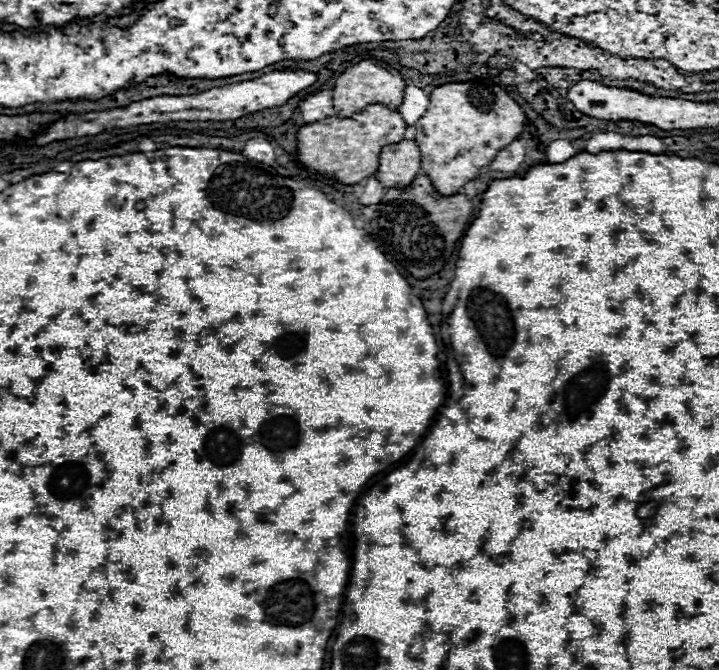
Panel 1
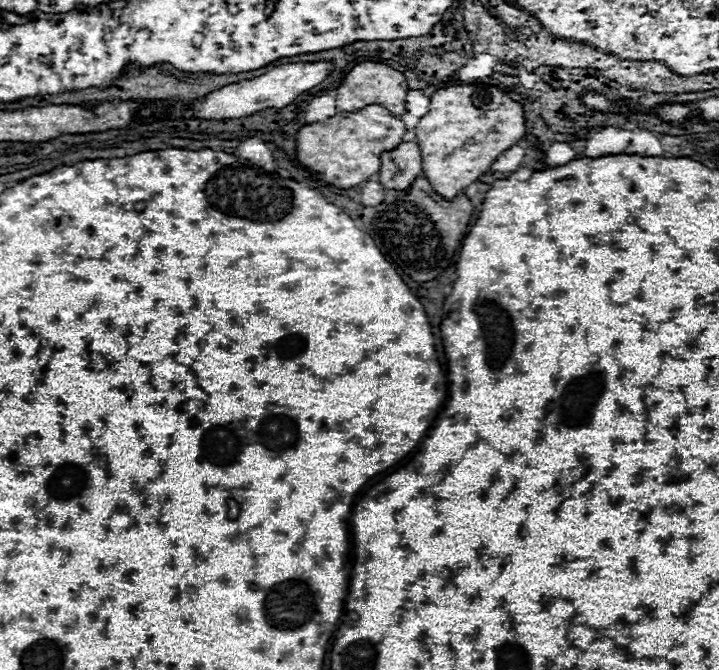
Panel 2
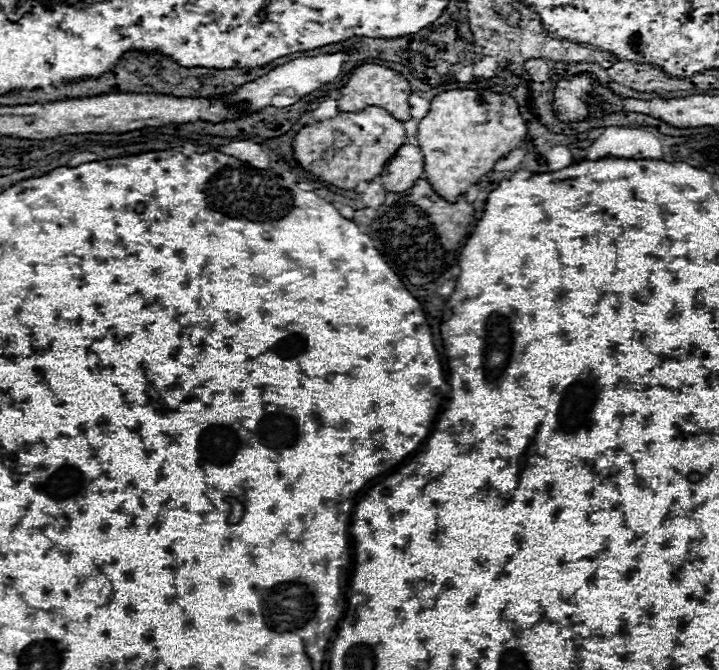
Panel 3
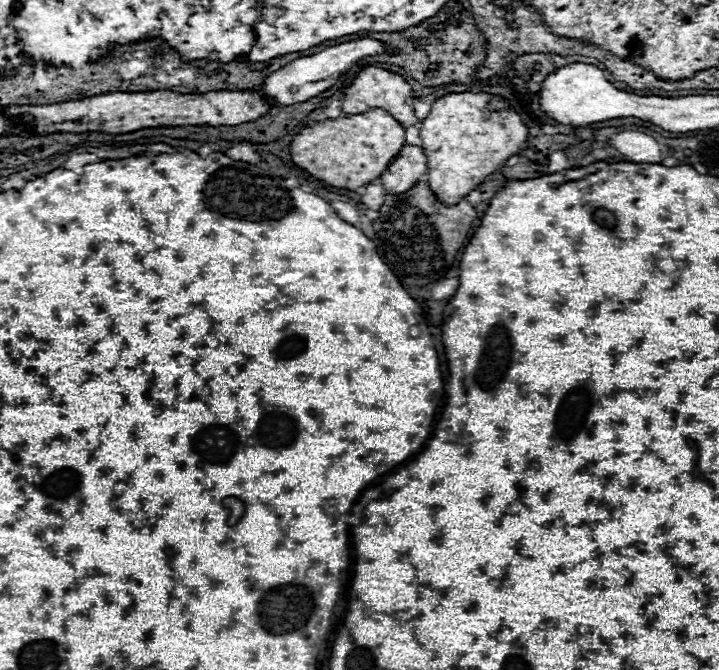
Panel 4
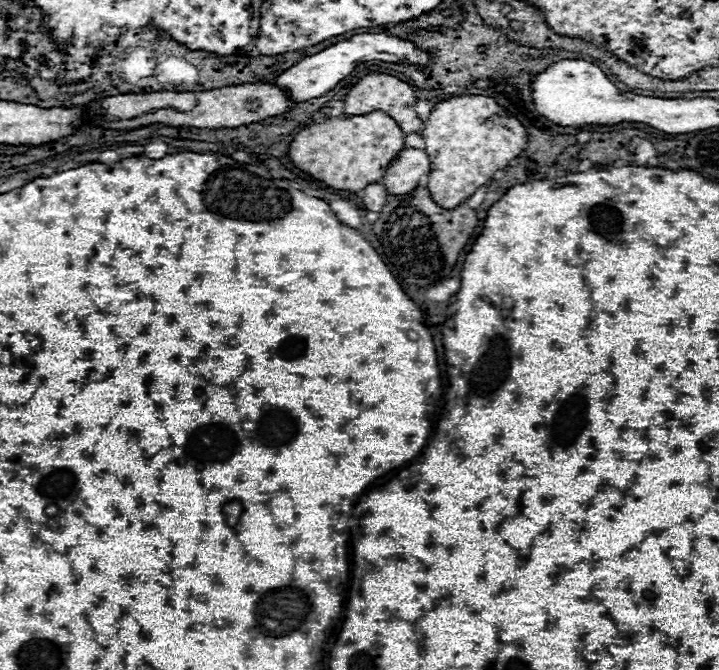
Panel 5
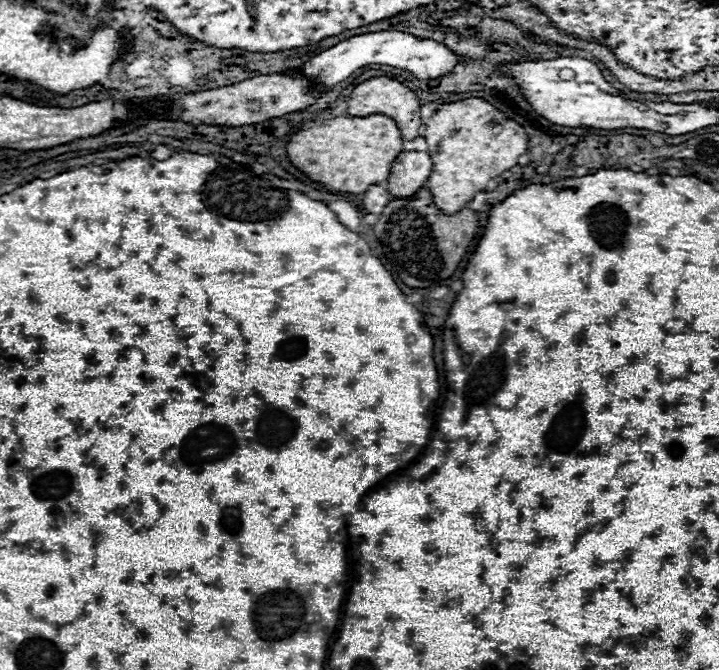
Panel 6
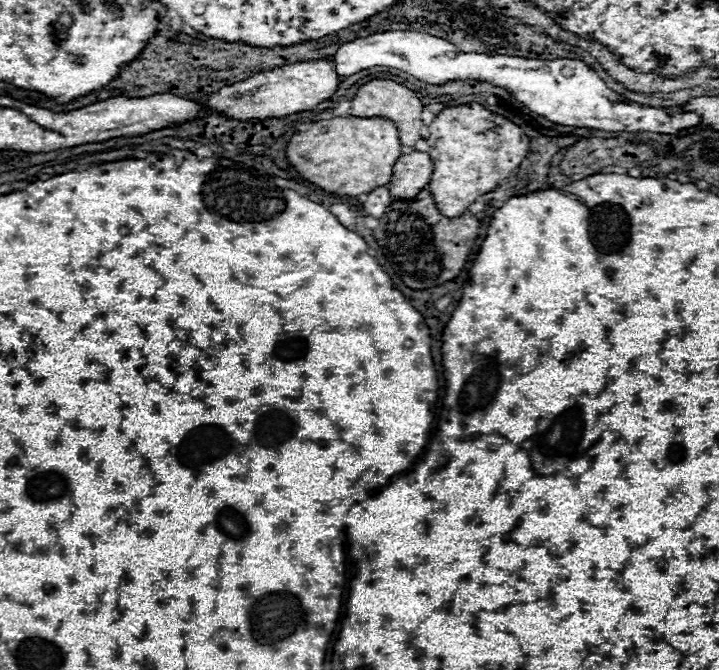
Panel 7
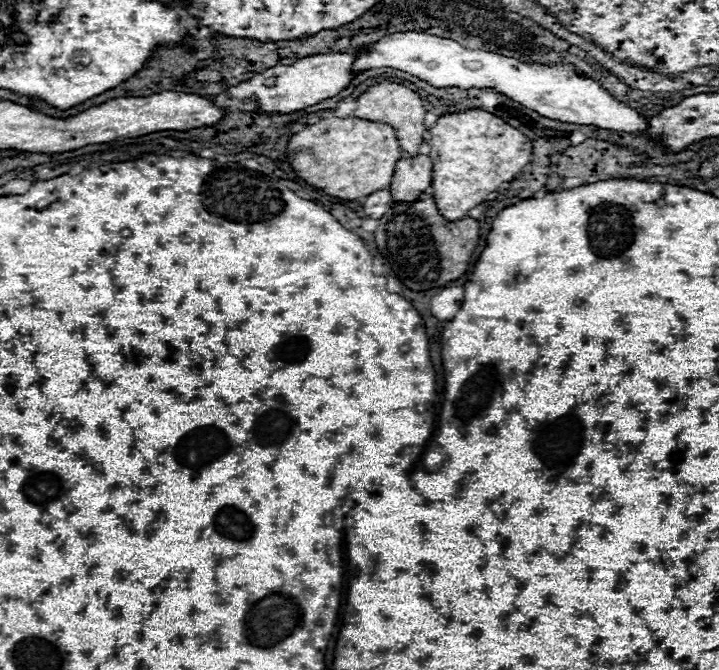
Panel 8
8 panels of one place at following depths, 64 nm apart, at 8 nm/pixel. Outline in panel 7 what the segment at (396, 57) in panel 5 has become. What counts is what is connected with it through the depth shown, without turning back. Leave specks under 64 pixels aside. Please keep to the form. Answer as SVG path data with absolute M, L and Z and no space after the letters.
M380 32L366 38L356 38L352 42L342 44L332 56L326 56L336 62L338 78L348 78L356 74L358 70L370 68L370 66L388 66L398 68L402 72L408 72L410 76L428 82L428 84L444 84L454 78L480 78L488 80L494 86L506 88L516 100L520 100L524 106L528 106L532 112L544 116L546 120L562 126L576 126L576 128L596 128L606 132L660 132L660 134L678 134L680 130L696 128L702 118L694 112L684 112L682 108L654 108L654 106L642 106L632 100L624 100L618 92L610 90L606 82L582 60L570 60L570 58L558 58L558 60L528 60L528 58L516 58L516 56L490 56L490 54L476 54L476 52L460 52L454 44L434 38L430 34L420 32Z

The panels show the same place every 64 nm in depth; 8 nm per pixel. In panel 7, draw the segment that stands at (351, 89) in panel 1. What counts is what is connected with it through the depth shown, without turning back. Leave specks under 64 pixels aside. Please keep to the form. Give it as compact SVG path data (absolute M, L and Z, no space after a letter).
M372 80L364 86L358 88L356 96L352 98L352 108L350 108L350 114L352 116L364 116L364 118L372 118L372 116L380 116L380 118L386 118L386 120L392 120L396 126L398 126L398 134L400 134L400 142L404 146L414 146L416 140L420 140L420 130L424 128L422 124L422 102L416 98L416 92L408 90L406 86L398 84L398 82L392 82L392 80Z

